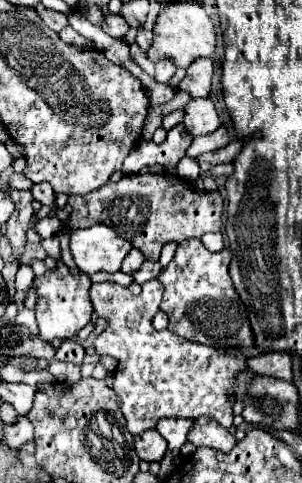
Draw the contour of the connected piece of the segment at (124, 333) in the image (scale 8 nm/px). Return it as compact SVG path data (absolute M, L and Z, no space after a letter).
M152 279L142 285L142 293L138 297L132 295L128 287L122 287L112 281L94 283L90 289L90 299L94 305L94 311L98 317L108 321L108 327L96 337L94 349L98 355L112 355L118 359L118 367L114 371L114 391L120 397L120 409L126 417L128 431L132 435L138 435L140 431L146 431L150 427L156 427L156 423L162 417L186 417L186 419L198 419L198 417L212 417L222 427L232 427L232 403L230 399L236 393L236 377L242 371L248 371L246 357L240 349L216 349L200 343L188 343L186 339L180 339L172 331L156 331L152 327L152 315L158 311L158 303L162 299L164 285L158 279Z

